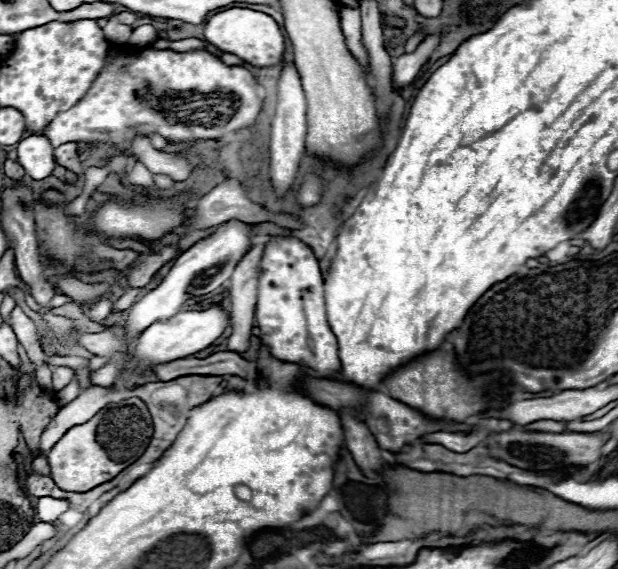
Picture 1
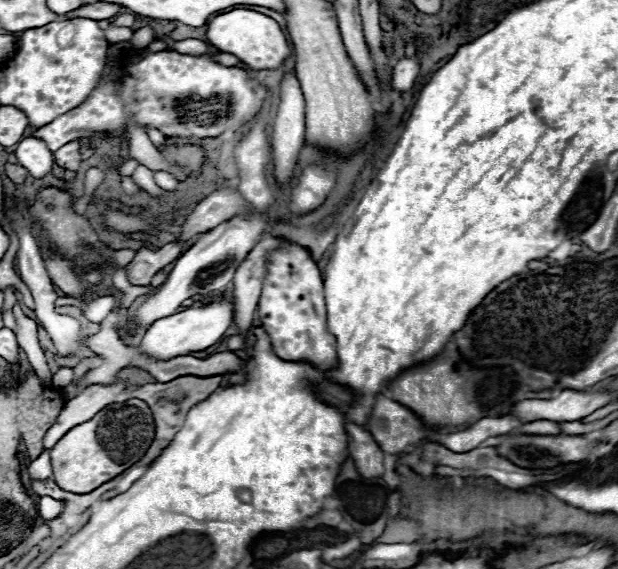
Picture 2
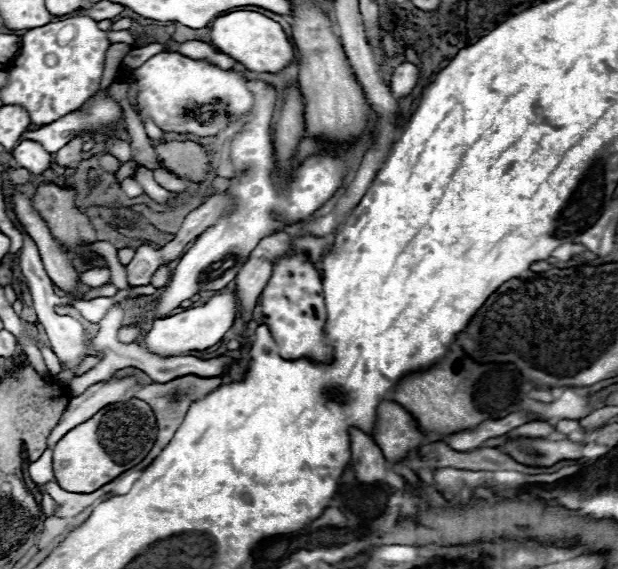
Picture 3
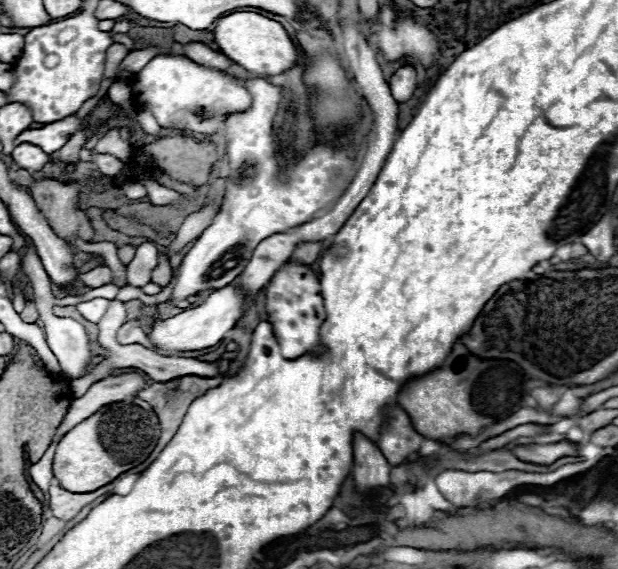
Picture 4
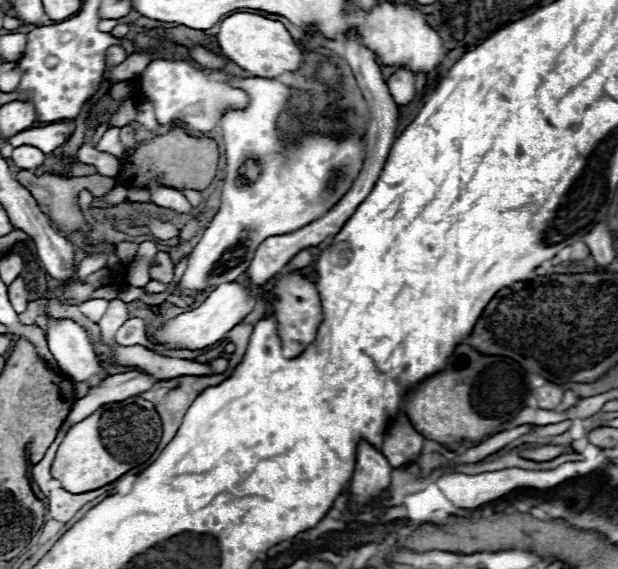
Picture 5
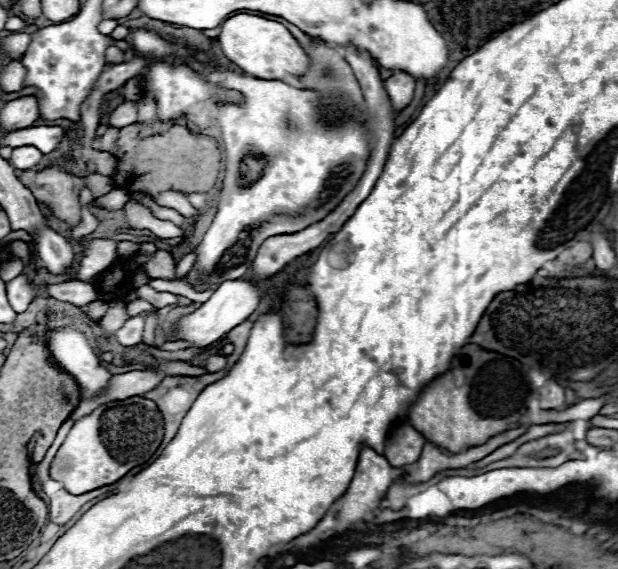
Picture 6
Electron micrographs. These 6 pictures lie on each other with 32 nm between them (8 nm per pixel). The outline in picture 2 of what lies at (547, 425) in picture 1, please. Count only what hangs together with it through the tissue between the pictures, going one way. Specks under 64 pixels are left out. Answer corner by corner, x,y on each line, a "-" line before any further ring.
536,420
536,422
522,424
516,432
522,432
522,434
560,434
562,428
558,422
552,422
552,420

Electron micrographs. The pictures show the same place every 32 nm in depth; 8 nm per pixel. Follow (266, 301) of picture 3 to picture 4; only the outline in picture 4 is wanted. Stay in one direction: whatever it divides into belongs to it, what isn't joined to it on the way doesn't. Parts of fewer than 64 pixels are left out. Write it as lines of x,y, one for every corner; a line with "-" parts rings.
292,260
284,262
264,290
264,310
266,310
266,320
272,324
274,336
280,344
284,358
294,360
308,352
314,354
324,352
324,346
320,342
320,326
326,320
326,312
320,294
320,280
318,274
312,270
312,266
298,264

